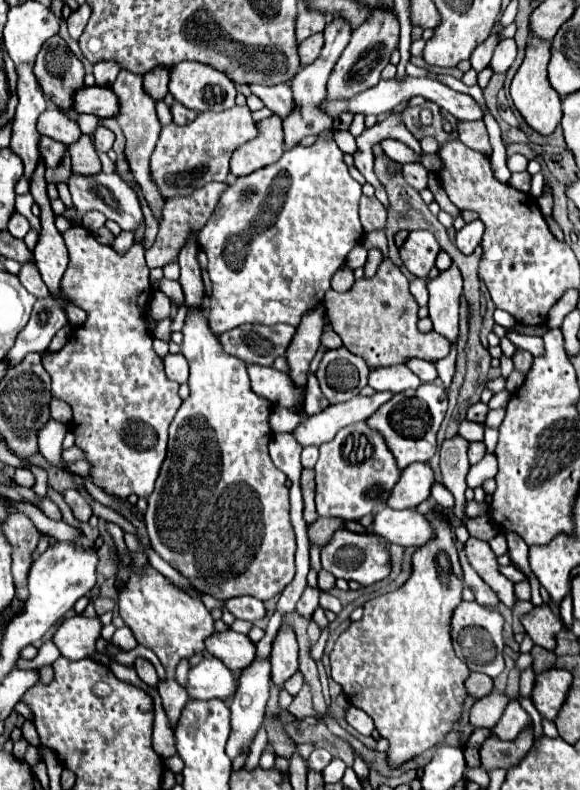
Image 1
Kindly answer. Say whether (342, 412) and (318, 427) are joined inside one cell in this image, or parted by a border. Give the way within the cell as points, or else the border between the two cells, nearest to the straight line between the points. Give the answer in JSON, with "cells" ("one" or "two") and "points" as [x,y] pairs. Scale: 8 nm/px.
{"cells":"one","points":[[330,421]]}

